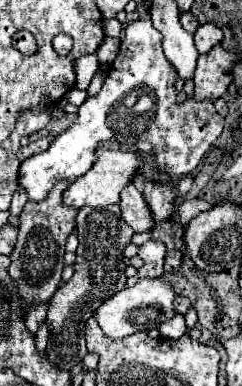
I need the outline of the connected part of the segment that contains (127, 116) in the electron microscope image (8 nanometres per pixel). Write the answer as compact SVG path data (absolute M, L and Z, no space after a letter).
M150 17L128 23L120 43L120 53L116 55L102 89L80 105L76 121L52 141L48 151L28 157L20 165L18 183L26 189L28 199L42 201L56 181L72 181L84 175L96 163L98 143L110 139L124 141L124 137L118 137L114 129L128 129L128 145L142 139L150 141L160 171L170 177L176 179L192 173L210 145L220 137L224 117L218 115L209 99L196 101L187 98L182 105L176 105L176 79L178 75L162 51L162 35L150 23Z

